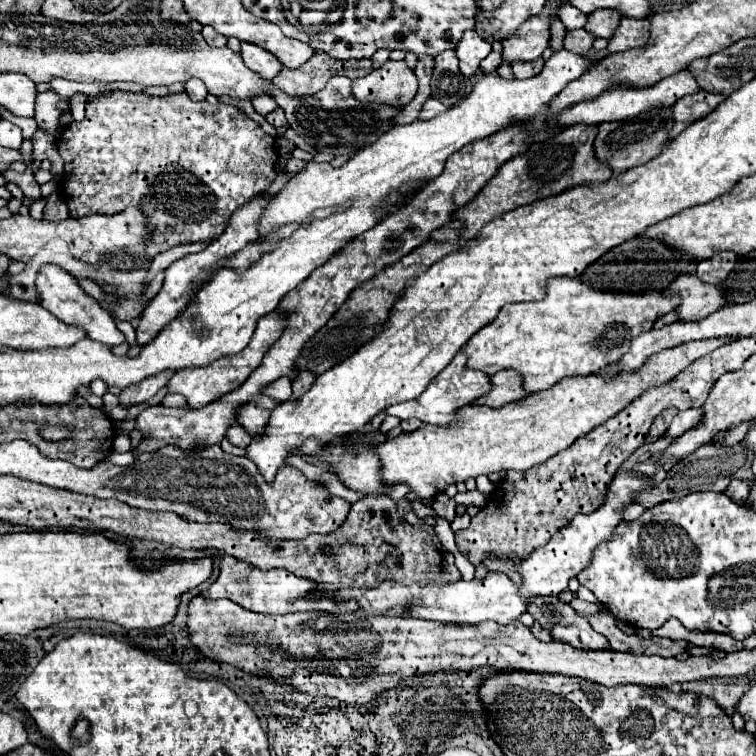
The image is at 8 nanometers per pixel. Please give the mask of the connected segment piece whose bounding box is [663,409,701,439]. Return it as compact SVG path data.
M685 409L685 411L679 411L675 415L675 419L671 421L671 425L669 425L669 429L667 429L667 433L663 437L675 439L675 437L683 435L685 431L693 429L699 423L699 419L701 419L701 409Z

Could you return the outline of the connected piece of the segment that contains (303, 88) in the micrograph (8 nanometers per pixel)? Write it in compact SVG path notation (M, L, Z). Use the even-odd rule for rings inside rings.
M315 53L313 59L309 59L309 63L303 63L297 69L283 67L283 71L273 79L273 83L289 95L313 95L315 91L325 87L325 83L331 77L339 73L351 75L353 73L351 63L345 63L345 61L337 63L337 59L325 53Z

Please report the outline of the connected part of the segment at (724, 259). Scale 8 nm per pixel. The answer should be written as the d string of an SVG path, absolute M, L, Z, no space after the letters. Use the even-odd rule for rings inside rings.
M729 251L715 253L711 259L703 259L703 261L699 263L699 267L697 267L697 277L699 277L701 281L705 281L705 283L717 285L717 283L721 283L721 281L729 275L729 271L733 269L735 261L737 261L737 255L733 255L733 253L729 253Z

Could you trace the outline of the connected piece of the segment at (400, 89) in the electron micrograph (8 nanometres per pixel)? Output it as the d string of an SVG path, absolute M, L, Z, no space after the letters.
M387 61L369 75L353 81L353 95L359 101L407 105L417 93L417 75L405 61Z

